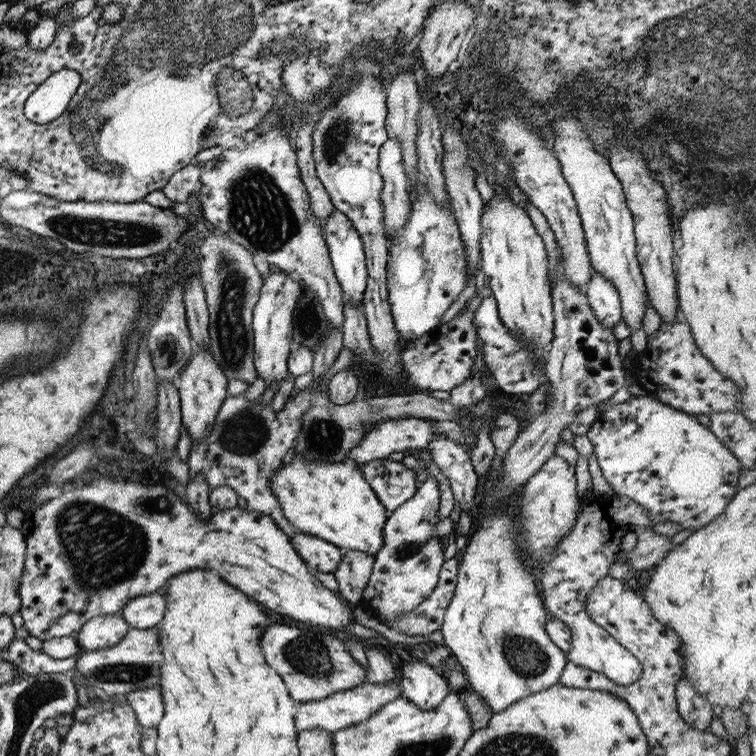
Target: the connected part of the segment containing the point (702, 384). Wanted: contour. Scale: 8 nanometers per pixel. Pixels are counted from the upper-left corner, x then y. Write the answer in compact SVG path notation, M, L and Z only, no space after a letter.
M679 308L672 323L660 322L658 329L646 339L644 349L632 360L632 374L644 394L674 410L691 416L717 412L739 413L741 402L737 400L739 392L735 382L719 376L711 361L699 352L692 340L688 322Z

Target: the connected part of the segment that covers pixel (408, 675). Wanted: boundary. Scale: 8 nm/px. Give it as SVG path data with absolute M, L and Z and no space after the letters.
M409 660L401 667L400 696L410 700L419 710L435 708L450 691L445 678L433 671L425 661Z

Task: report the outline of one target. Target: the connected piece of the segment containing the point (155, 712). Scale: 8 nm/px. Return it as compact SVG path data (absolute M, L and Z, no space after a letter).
M157 687L136 690L124 695L141 728L156 728L162 717L162 702Z

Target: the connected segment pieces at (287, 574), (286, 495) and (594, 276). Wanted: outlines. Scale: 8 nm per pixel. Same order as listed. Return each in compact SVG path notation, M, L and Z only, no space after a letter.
M92 474L91 479L86 483L73 488L73 490L67 490L63 492L61 496L57 498L51 498L51 500L43 501L43 504L35 510L31 510L26 515L21 529L24 533L24 539L26 542L23 574L21 575L18 595L20 598L19 614L23 620L22 627L28 632L29 635L35 636L37 640L43 642L50 638L59 638L62 636L69 636L71 632L78 632L82 627L82 624L91 617L110 615L119 612L128 600L137 596L143 596L145 594L151 594L157 592L157 590L165 584L169 578L177 573L188 571L189 569L208 569L214 571L220 577L225 580L227 584L238 588L243 594L252 598L256 603L259 603L261 607L265 607L277 614L287 616L297 622L308 622L314 627L327 630L329 633L336 634L341 632L341 628L345 626L351 620L354 620L352 613L353 606L347 606L343 604L339 595L334 591L331 591L321 585L321 582L313 576L309 571L308 566L302 561L302 558L296 553L296 550L291 546L286 534L277 528L277 525L267 514L261 514L261 512L251 512L251 510L241 510L241 508L229 508L229 510L215 510L211 512L211 518L201 522L197 518L197 514L193 514L187 504L183 504L179 499L179 496L175 495L169 488L160 483L154 484L141 484L135 481L116 481L113 478L109 478L106 474Z
M301 455L291 456L289 462L279 465L271 475L270 489L281 507L283 517L293 524L297 530L305 534L325 540L342 550L361 551L373 558L382 547L382 528L388 514L375 496L373 489L363 478L357 464L349 461L330 463L327 461L308 461Z
M591 270L584 292L593 316L612 330L622 318L619 295L614 284L601 273Z

